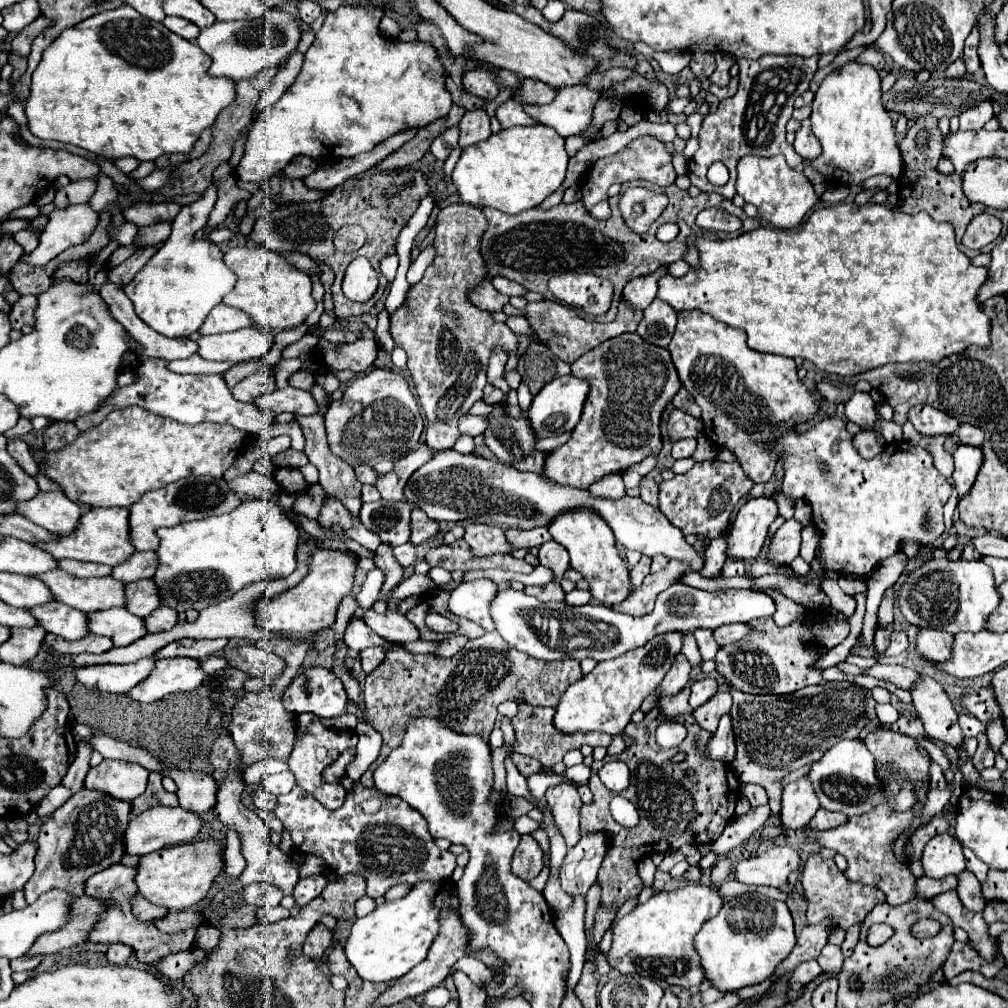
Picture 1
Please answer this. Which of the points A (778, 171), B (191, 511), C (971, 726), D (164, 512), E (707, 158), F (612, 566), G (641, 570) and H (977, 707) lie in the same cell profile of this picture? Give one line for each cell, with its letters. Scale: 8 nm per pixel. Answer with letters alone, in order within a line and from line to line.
A
B D
C
E
F
G
H

